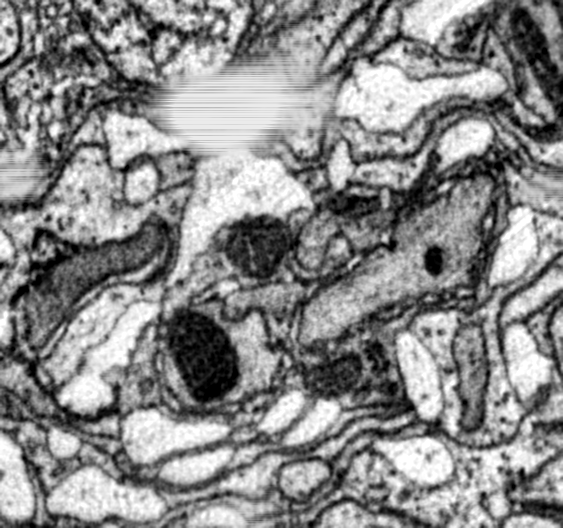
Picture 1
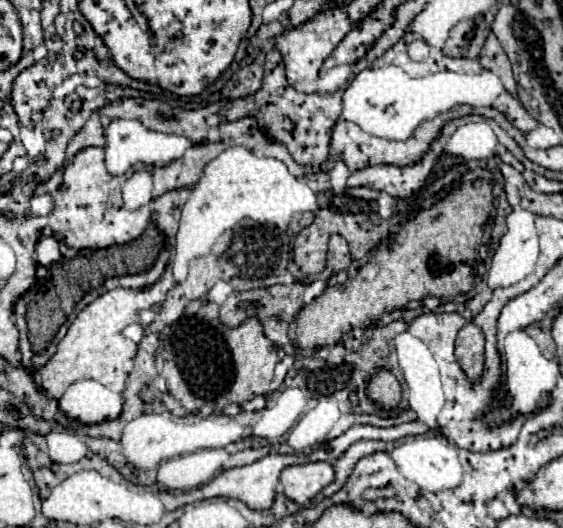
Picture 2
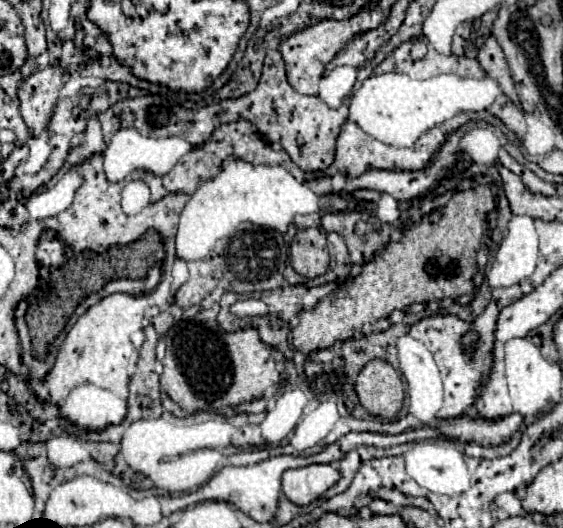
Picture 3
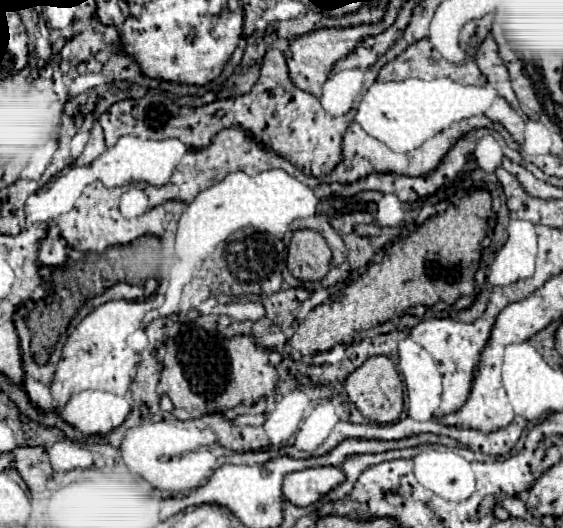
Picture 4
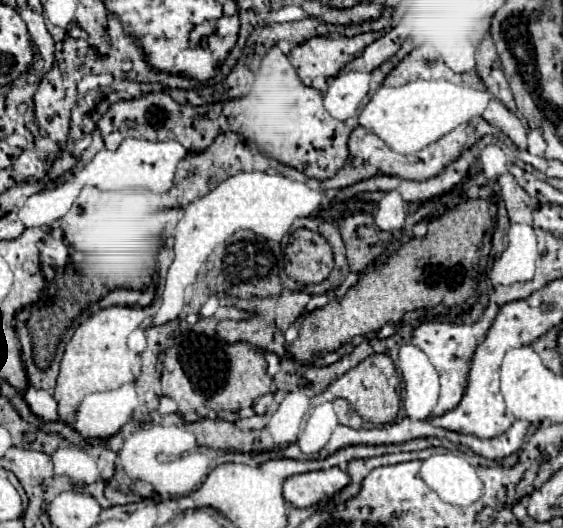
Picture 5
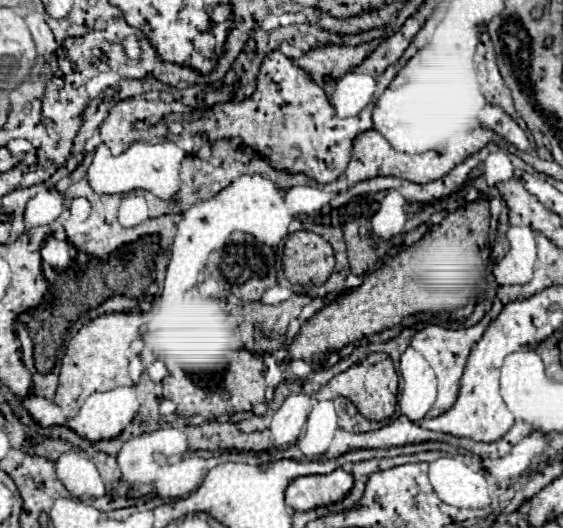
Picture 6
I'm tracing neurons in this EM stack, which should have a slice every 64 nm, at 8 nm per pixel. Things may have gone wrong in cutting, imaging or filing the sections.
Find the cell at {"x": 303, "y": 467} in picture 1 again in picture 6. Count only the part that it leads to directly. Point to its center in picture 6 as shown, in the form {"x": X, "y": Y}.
{"x": 308, "y": 493}

